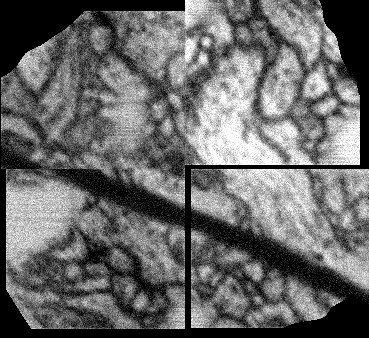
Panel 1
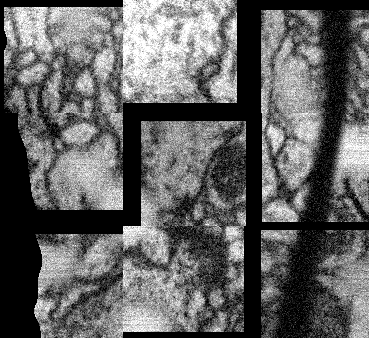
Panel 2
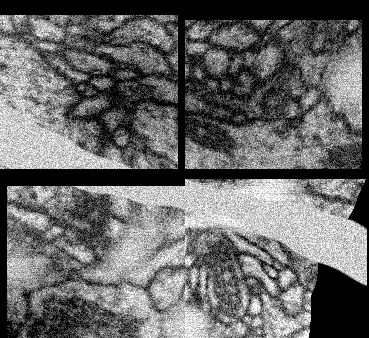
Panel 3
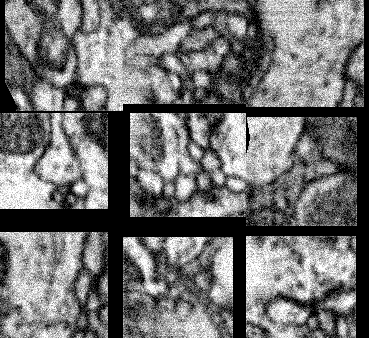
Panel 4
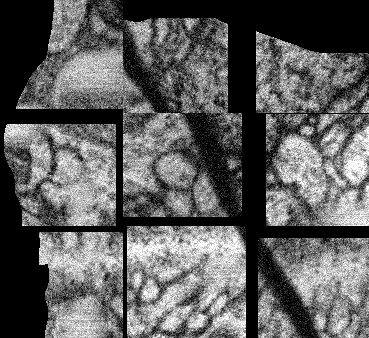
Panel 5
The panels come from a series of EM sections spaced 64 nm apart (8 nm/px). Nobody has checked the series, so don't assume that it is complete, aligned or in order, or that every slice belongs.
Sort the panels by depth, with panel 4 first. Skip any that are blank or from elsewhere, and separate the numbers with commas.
4, 1, 2, 3, 5

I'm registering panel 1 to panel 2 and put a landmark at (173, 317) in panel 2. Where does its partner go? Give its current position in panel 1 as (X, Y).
(134, 28)

